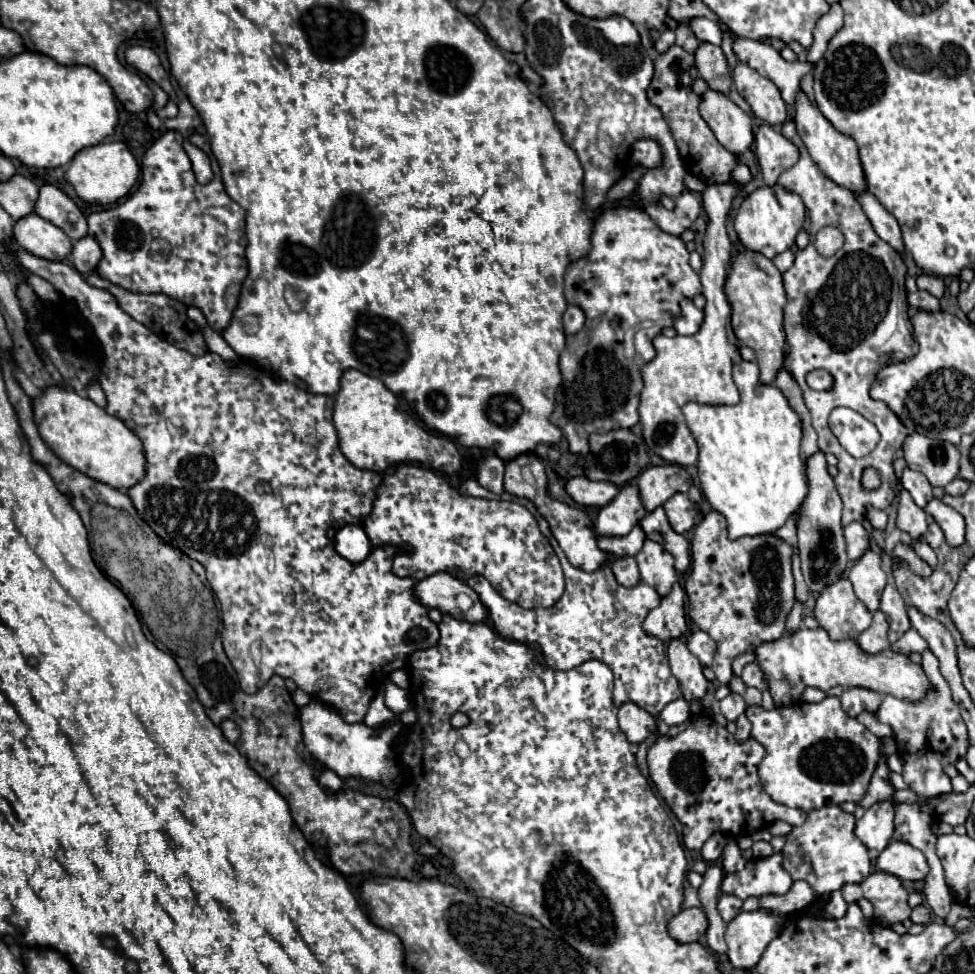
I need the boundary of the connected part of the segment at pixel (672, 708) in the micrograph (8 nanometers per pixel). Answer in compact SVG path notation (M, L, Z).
M678 697L676 701L668 703L662 713L660 713L660 719L666 723L666 725L680 725L684 723L686 719L690 717L690 709L688 709L688 703L684 697Z

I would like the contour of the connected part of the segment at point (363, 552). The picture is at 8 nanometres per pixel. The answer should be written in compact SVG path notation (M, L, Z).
M344 525L338 531L334 545L336 545L336 551L352 563L364 561L372 549L368 535L364 533L364 529L360 525Z

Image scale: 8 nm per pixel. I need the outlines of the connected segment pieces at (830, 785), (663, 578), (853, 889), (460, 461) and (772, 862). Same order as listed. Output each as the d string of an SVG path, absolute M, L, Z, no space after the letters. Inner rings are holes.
M826 697L822 703L800 701L772 711L756 705L746 707L746 713L752 723L752 737L766 749L760 779L776 803L812 811L828 803L858 803L864 797L882 759L880 737L846 715L838 697Z
M646 539L642 551L636 555L640 577L646 585L652 585L662 597L670 593L672 585L678 581L674 571L674 557L656 541Z
M874 871L862 883L848 883L842 887L846 903L854 903L862 897L874 905L874 919L882 925L894 925L910 917L912 907L908 905L908 891L896 875Z
M348 369L340 381L340 391L334 401L334 427L344 457L358 469L382 473L394 463L418 461L450 475L464 467L464 457L458 447L444 435L426 431L408 413L398 411L398 399L384 387L380 379L368 377L362 371Z
M774 853L764 859L752 859L742 873L730 873L722 881L722 893L746 899L750 895L782 895L790 889L792 877L784 869L784 855Z

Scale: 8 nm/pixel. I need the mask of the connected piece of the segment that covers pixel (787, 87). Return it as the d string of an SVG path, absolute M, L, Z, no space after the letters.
M736 37L732 43L732 51L738 57L738 61L746 61L760 75L772 79L786 103L794 103L796 93L800 91L800 79L812 71L812 65L808 61L788 63L772 45L762 41Z

